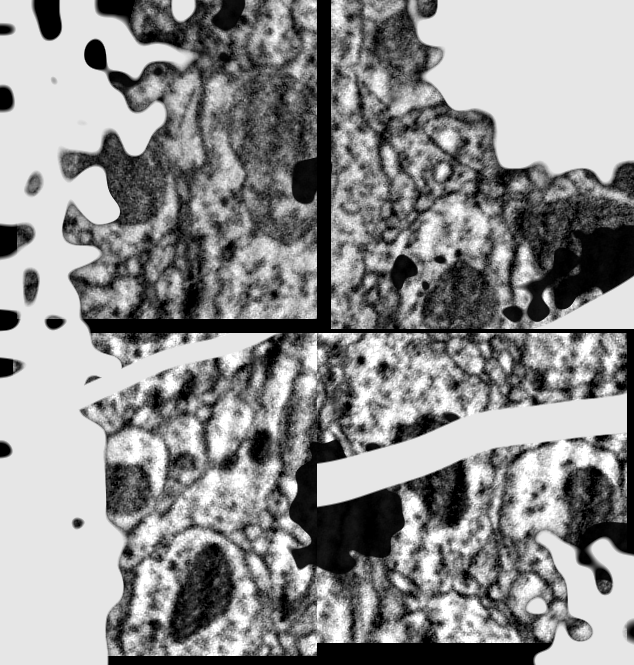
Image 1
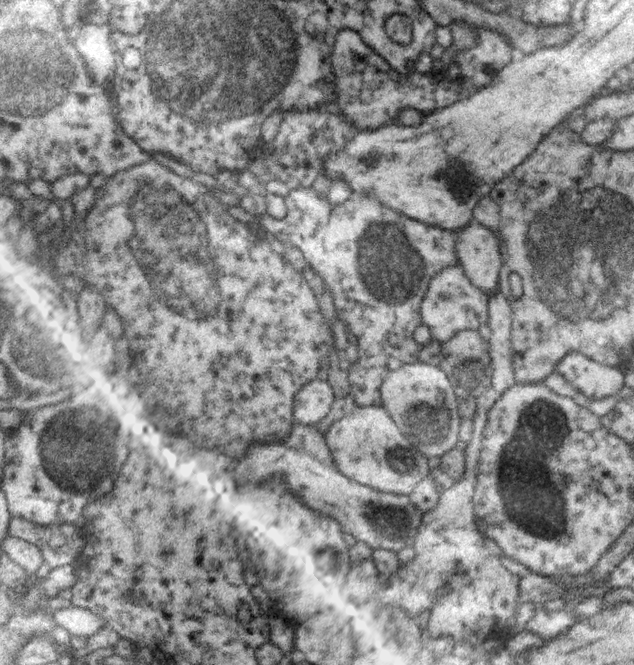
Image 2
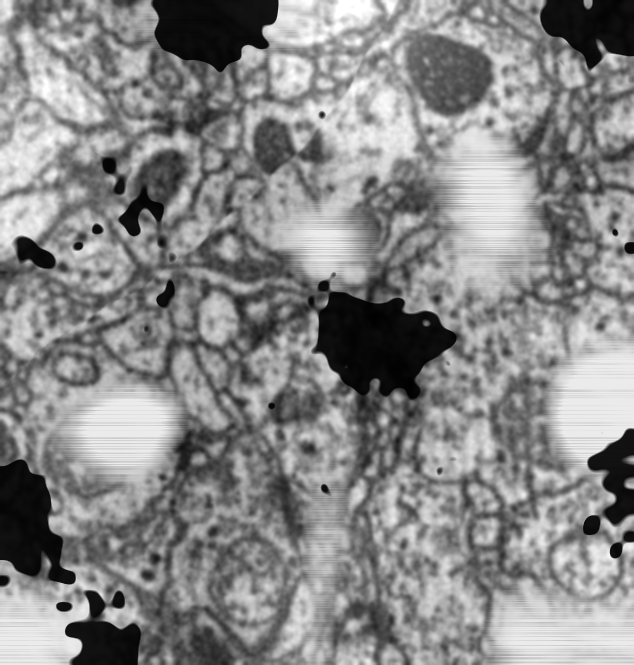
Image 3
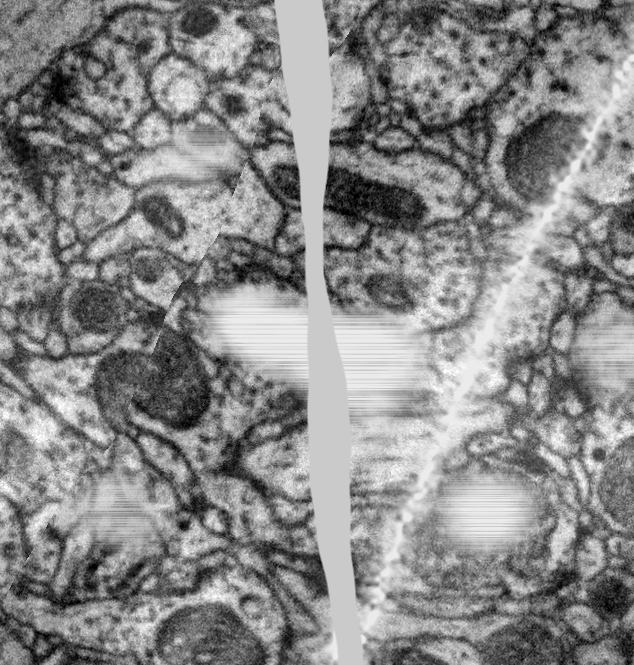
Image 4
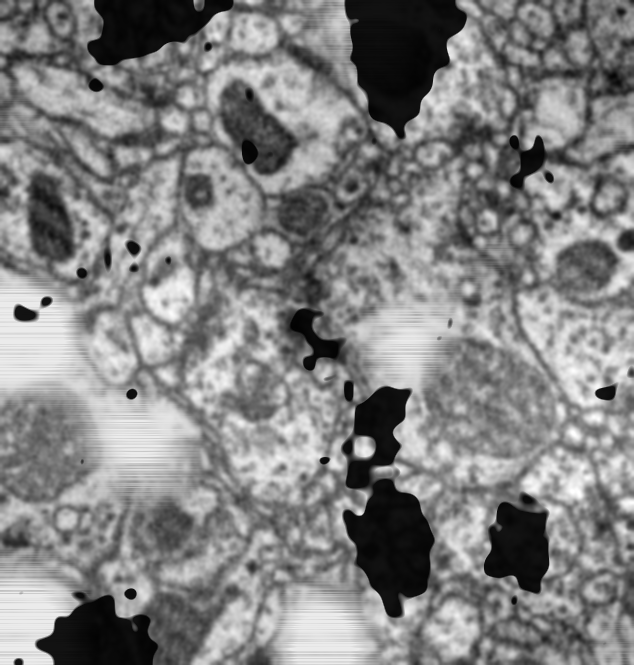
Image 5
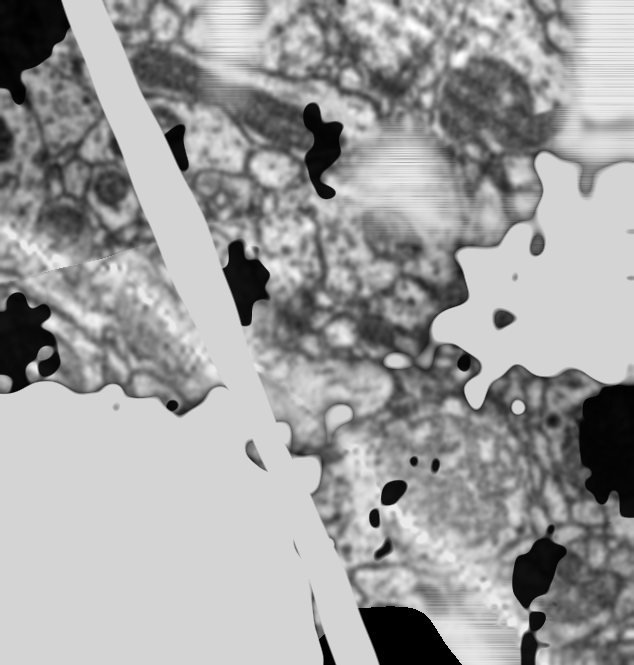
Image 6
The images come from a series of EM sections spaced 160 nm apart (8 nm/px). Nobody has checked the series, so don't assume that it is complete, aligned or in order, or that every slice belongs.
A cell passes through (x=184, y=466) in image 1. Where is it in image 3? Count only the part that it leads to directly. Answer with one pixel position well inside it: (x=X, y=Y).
(x=216, y=368)

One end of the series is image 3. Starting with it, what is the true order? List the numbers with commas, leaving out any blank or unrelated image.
3, 5, 1, 2, 6, 4

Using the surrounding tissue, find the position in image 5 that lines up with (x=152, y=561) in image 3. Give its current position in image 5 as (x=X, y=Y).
(x=106, y=553)

